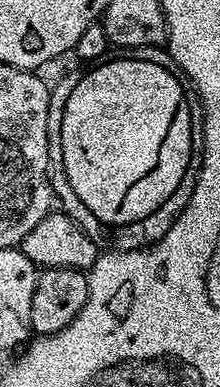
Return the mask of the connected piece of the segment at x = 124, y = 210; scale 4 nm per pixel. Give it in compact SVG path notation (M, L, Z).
M136 46L123 49L121 52L111 53L109 56L93 63L83 74L78 74L66 90L62 98L62 115L56 118L56 145L52 153L62 157L62 172L66 176L67 186L70 186L76 198L82 202L87 213L94 217L98 227L104 230L107 236L112 236L118 230L130 226L138 226L144 220L160 210L164 204L164 196L176 186L182 170L186 168L186 156L188 156L188 130L194 130L200 125L200 103L194 92L193 86L186 78L186 73L172 60L172 56L165 49L157 46Z

